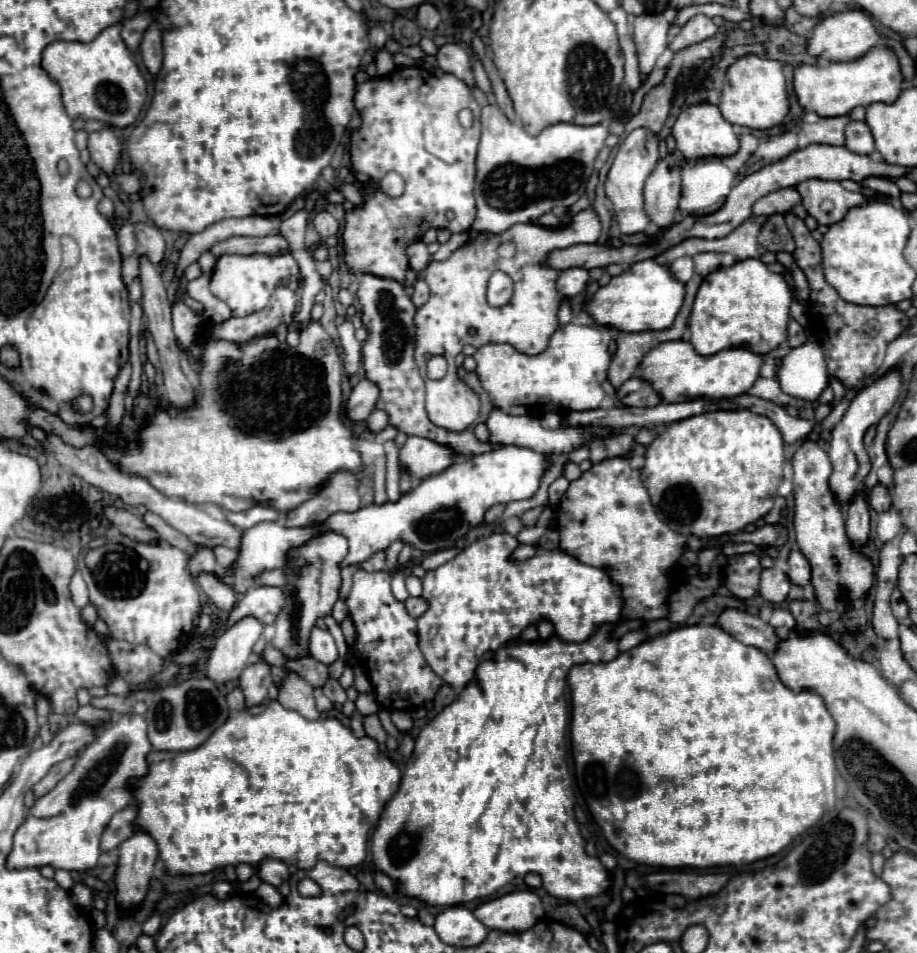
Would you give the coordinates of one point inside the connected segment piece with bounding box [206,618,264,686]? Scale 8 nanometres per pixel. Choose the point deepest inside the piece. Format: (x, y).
(230, 655)

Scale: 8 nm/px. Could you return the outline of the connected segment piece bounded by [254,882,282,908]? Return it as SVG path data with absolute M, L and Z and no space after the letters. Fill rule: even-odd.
M262 882L254 894L256 894L262 902L266 902L268 906L272 906L272 908L276 908L276 906L282 904L282 896L280 896L280 892L278 892L274 886L266 884L266 882Z

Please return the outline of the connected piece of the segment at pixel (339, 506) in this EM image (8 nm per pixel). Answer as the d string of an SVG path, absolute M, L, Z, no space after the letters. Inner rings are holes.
M338 472L318 492L318 498L304 502L298 510L292 510L286 516L286 526L288 528L318 526L336 512L356 512L356 510L360 510L358 478L350 472Z

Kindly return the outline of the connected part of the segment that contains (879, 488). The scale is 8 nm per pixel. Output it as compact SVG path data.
M876 484L870 492L870 498L868 498L870 506L876 510L876 512L884 512L884 510L890 510L892 506L892 498L890 498L890 492L886 486L882 484Z

